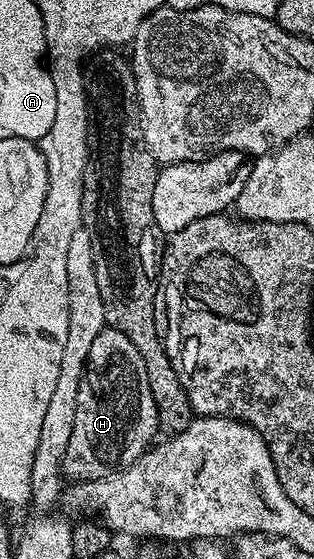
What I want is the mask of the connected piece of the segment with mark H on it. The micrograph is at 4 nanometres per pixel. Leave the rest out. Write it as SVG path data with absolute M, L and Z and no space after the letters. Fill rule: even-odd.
M106 325L99 337L95 337L91 353L87 353L87 365L79 385L79 405L75 405L75 426L61 462L64 478L103 479L130 467L154 442L153 434L158 431L157 406L143 356L128 337Z

